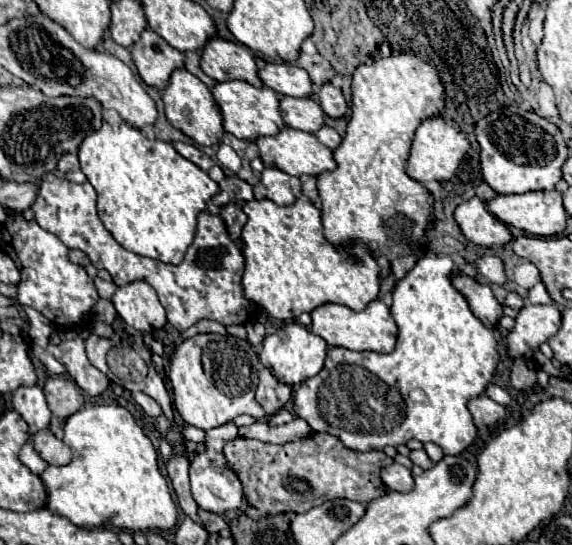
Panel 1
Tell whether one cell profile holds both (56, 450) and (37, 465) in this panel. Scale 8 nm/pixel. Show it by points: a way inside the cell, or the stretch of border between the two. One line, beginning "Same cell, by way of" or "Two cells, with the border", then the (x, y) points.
Two cells, with the border (33, 436), (32, 442), (35, 451), (41, 456), (41, 459), (43, 459), (43, 461), (46, 461), (48, 463), (48, 466)

